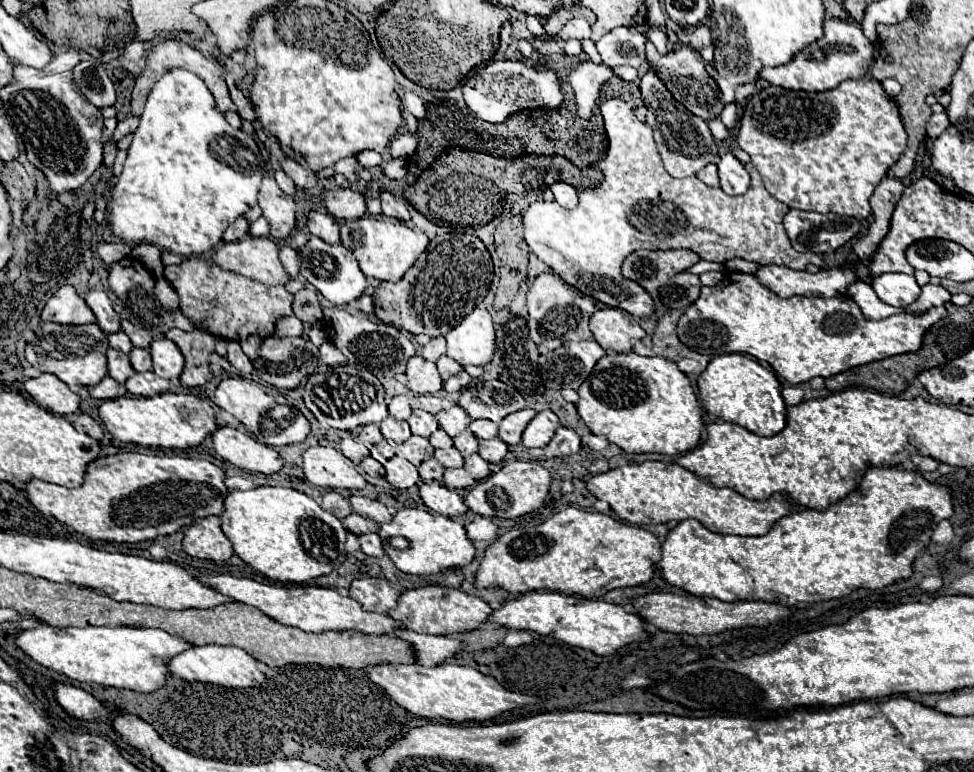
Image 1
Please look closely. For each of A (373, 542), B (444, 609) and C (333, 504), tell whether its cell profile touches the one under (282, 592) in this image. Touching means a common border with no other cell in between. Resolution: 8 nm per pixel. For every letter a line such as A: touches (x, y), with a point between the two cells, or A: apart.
A: apart
B: touches (395, 619)
C: apart

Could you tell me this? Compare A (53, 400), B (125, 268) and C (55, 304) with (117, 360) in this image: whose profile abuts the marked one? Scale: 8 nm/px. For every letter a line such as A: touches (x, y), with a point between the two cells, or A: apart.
A: apart
B: apart
C: apart

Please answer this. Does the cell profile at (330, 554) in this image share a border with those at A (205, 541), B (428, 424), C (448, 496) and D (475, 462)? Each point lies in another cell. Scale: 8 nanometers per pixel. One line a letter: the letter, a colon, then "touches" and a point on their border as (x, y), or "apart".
A: touches (226, 535)
B: apart
C: apart
D: apart

